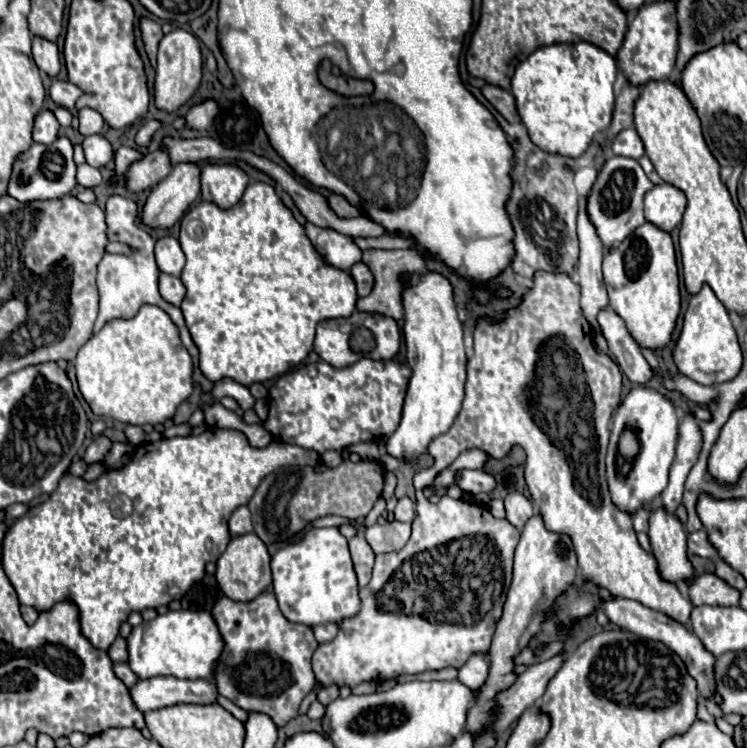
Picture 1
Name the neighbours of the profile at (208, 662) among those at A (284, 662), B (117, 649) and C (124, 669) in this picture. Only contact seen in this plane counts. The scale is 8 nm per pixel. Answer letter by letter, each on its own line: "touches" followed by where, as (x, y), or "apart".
A: touches (223, 640)
B: touches (127, 649)
C: touches (133, 670)

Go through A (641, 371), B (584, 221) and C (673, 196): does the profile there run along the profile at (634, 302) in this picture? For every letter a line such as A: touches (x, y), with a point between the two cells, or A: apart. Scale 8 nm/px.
A: touches (625, 325)
B: touches (603, 279)
C: touches (657, 226)

